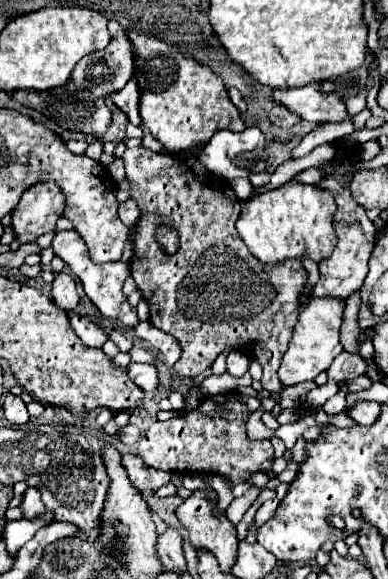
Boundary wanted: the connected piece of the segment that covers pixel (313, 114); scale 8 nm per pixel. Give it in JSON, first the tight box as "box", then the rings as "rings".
{"box":[272,82,354,124],"rings":[[[312,82],[312,86],[302,86],[300,90],[276,90],[272,94],[272,100],[314,124],[344,122],[348,118],[354,118],[338,94],[320,94],[318,86],[320,84]]]}

